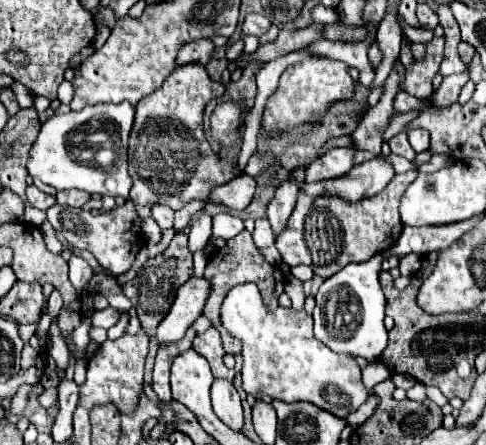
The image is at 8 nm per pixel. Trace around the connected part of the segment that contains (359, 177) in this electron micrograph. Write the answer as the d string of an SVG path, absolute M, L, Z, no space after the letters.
M373 158L369 162L355 166L343 178L303 184L301 190L305 190L307 194L331 192L331 194L339 194L341 198L345 198L349 202L357 202L361 198L381 192L387 186L387 182L391 182L391 180L393 180L393 164L383 158Z

